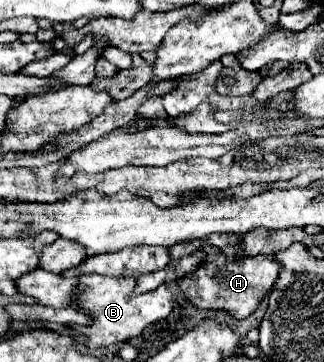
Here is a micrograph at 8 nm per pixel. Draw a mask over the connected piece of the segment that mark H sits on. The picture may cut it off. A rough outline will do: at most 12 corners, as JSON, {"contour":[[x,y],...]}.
{"contour":[[214,247],[180,279],[192,305],[252,315],[282,265]]}

